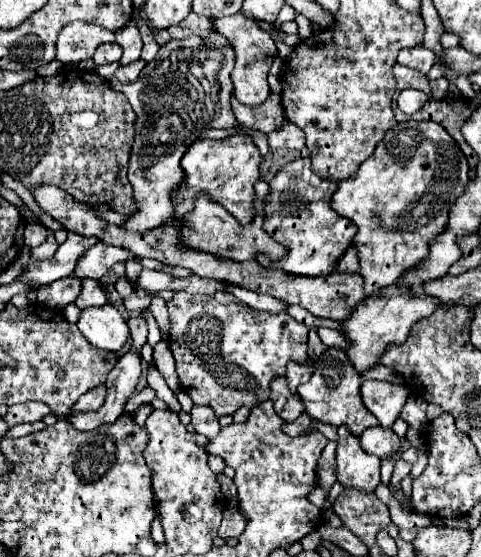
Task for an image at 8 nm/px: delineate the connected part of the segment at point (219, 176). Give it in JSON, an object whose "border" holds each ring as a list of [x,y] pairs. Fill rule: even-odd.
{"border":[[[228,136],[222,140],[196,140],[182,158],[182,168],[186,172],[184,188],[176,192],[176,218],[192,210],[192,200],[196,192],[208,192],[216,202],[220,202],[240,224],[252,222],[248,210],[254,210],[254,184],[260,180],[262,154],[248,136]]]}

